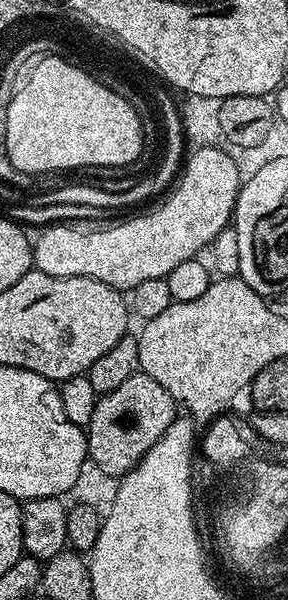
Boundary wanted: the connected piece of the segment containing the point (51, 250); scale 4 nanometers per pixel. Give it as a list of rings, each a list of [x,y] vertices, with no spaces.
[[[224,147],[197,149],[200,150],[192,158],[189,156],[183,162],[182,172],[174,188],[164,197],[169,196],[161,209],[103,227],[59,223],[41,228],[40,238],[35,238],[32,247],[35,268],[46,275],[89,277],[115,289],[131,291],[146,279],[167,277],[178,263],[196,257],[223,229],[229,228],[241,186],[238,170]]]

